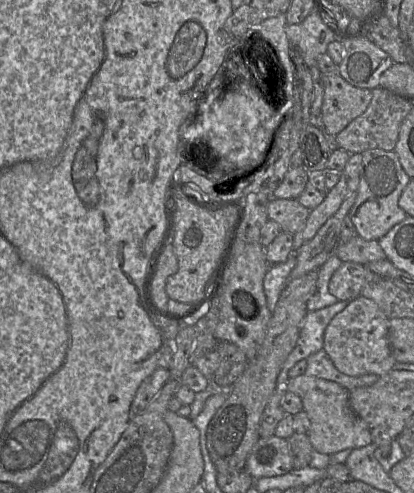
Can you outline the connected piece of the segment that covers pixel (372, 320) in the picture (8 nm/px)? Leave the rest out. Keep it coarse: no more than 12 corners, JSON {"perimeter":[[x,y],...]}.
{"perimeter":[[360,295],[330,321],[323,350],[345,375],[396,363],[389,321]]}

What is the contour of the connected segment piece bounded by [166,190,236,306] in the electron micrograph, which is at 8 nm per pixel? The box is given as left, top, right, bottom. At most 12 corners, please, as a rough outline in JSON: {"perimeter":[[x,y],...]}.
{"perimeter":[[180,190],[172,300],[202,298],[236,209],[209,211]]}

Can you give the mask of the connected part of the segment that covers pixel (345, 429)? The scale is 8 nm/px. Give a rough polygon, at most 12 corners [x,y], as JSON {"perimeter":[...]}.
{"perimeter":[[300,375],[297,394],[316,452],[372,443],[367,424],[336,382]]}

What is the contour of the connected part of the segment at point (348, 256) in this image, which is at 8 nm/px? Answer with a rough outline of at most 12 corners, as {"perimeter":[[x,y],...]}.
{"perimeter":[[358,235],[339,243],[342,262],[362,265],[387,258],[378,241]]}

